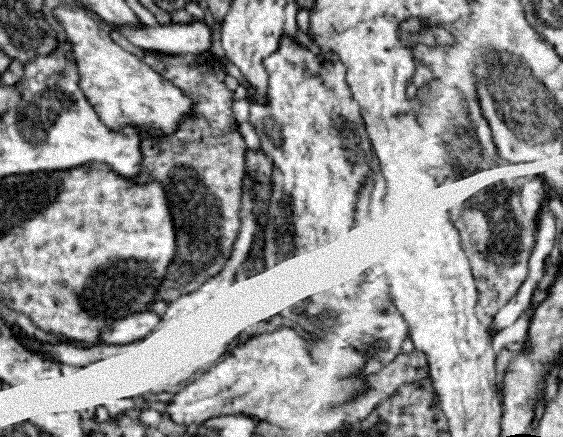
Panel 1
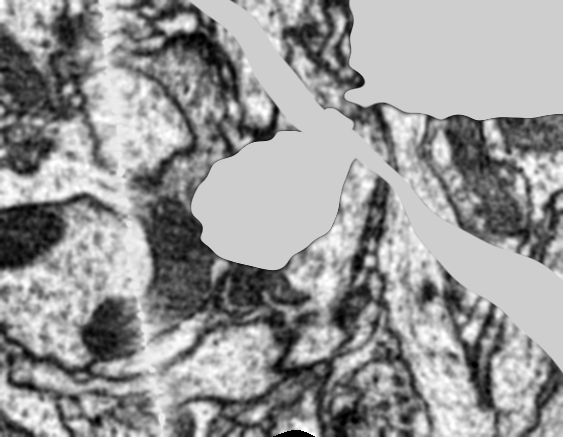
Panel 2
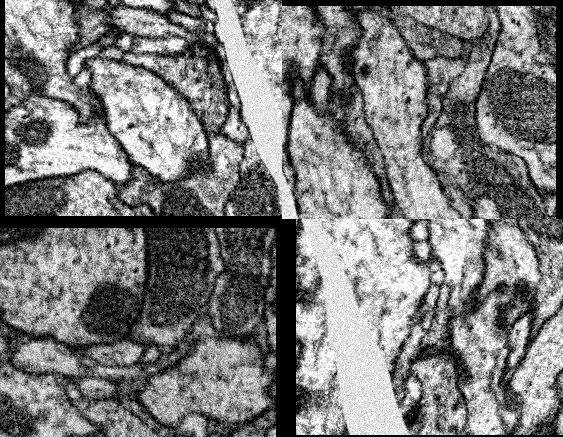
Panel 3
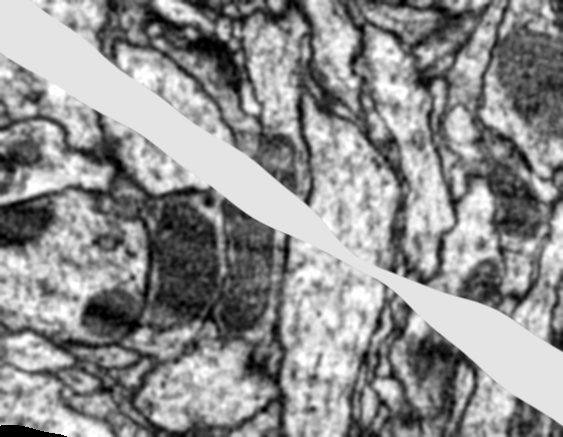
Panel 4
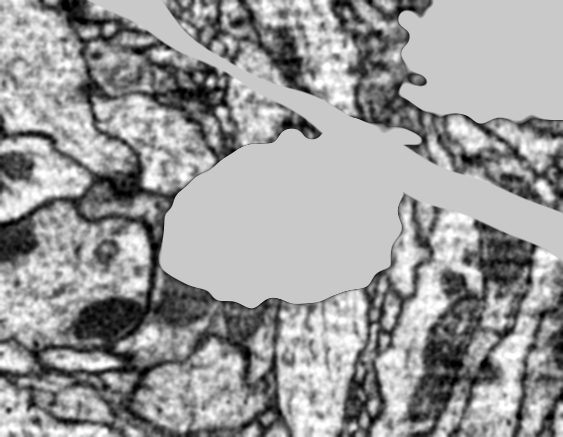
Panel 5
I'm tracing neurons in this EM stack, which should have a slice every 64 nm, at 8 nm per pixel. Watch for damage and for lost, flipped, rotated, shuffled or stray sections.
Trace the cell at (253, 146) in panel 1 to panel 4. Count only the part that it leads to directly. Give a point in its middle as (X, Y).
(248, 101)

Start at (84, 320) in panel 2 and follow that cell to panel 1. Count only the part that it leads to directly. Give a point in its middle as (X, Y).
(73, 249)

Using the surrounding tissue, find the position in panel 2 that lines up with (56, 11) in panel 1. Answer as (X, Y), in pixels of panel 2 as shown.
(58, 60)

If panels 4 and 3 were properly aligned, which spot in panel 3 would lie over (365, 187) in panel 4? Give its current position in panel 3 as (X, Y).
(355, 212)

